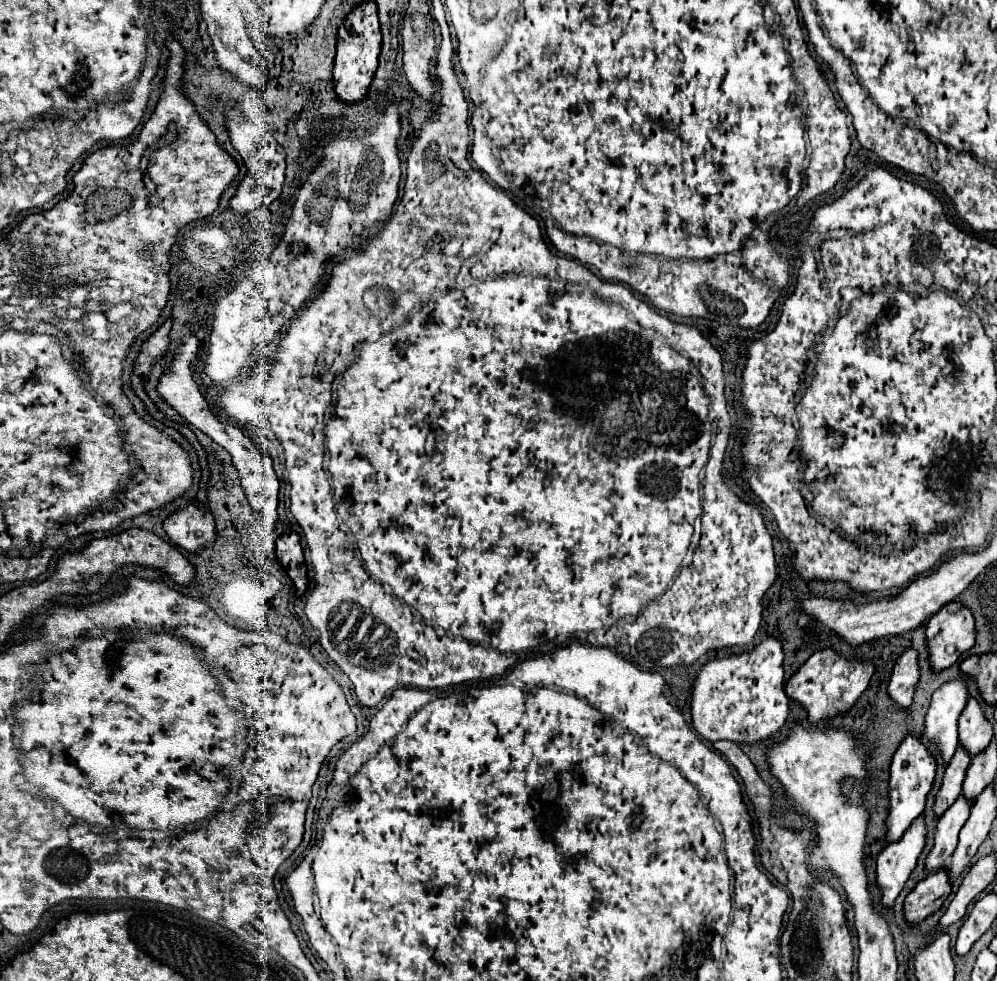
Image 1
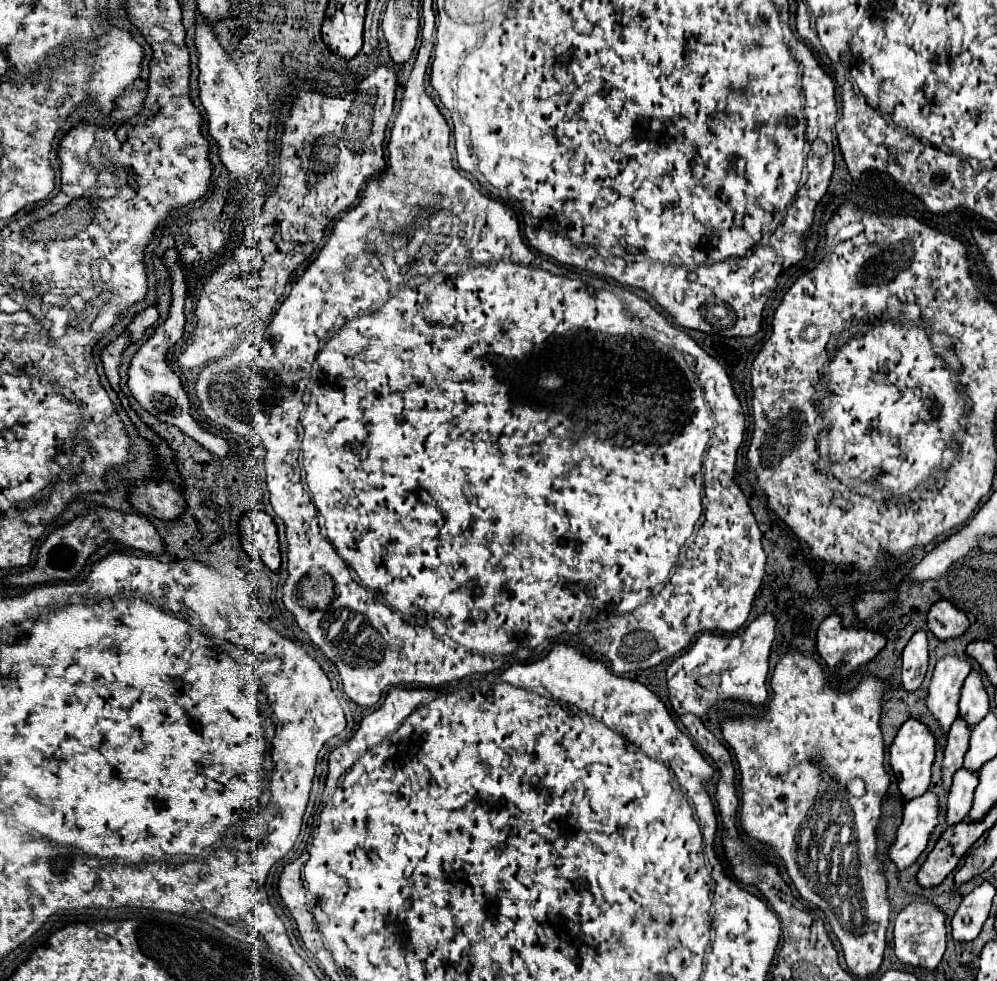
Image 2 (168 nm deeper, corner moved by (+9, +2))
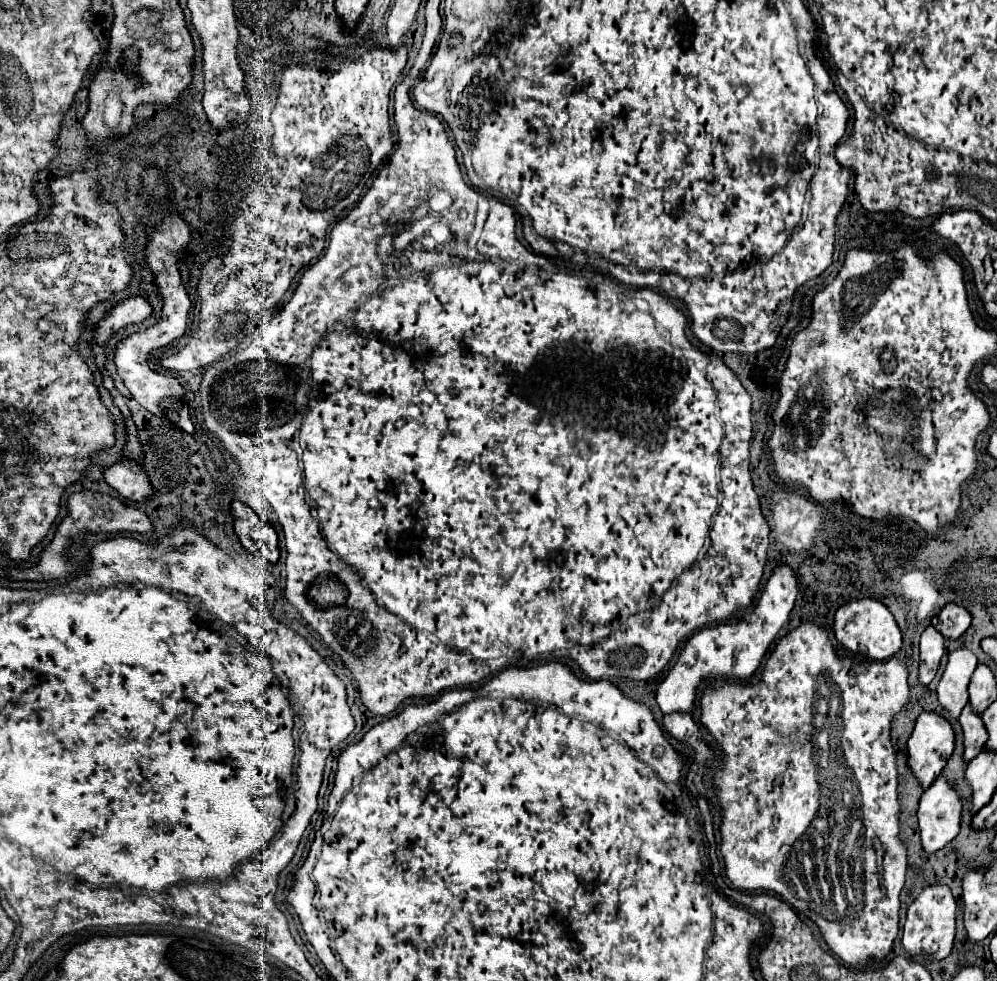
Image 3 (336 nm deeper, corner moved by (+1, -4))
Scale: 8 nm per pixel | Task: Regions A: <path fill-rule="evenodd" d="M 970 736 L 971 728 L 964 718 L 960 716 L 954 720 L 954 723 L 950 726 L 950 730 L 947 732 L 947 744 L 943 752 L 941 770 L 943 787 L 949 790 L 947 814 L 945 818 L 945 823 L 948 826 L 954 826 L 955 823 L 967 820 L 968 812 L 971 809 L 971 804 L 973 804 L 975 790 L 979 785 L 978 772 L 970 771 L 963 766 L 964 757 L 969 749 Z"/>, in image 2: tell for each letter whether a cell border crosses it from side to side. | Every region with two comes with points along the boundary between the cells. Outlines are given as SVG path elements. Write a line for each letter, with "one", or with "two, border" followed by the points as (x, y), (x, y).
A: two, border (963, 766), (958, 768), (951, 776), (949, 789)

